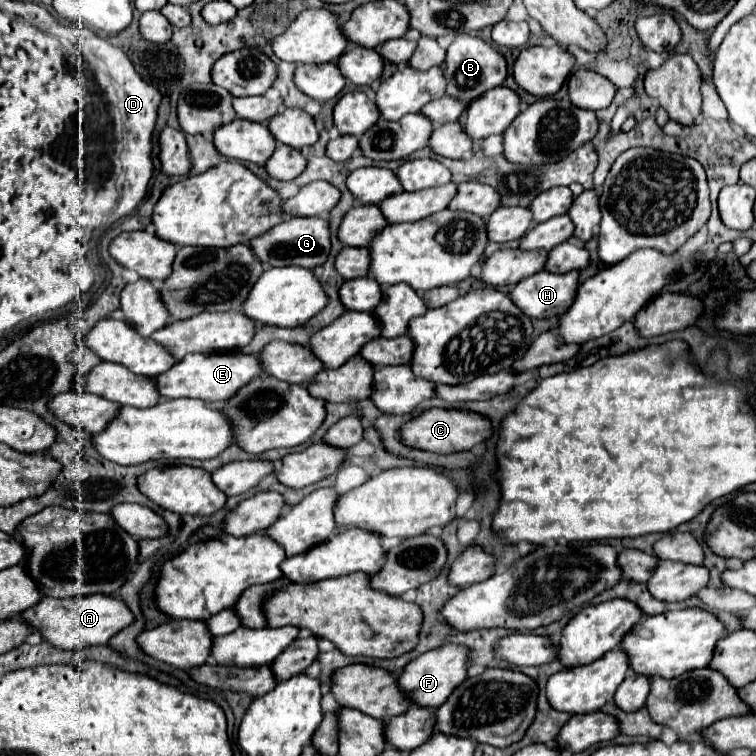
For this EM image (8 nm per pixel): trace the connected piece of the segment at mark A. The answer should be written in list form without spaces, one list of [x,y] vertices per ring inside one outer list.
[[[44,596],[40,604],[34,608],[28,608],[20,614],[26,622],[30,622],[44,640],[54,644],[62,650],[74,650],[74,648],[86,648],[90,644],[106,644],[112,636],[116,636],[120,630],[130,626],[134,622],[134,614],[126,606],[124,600],[114,596],[82,596],[82,598],[64,598],[56,600],[50,596]]]

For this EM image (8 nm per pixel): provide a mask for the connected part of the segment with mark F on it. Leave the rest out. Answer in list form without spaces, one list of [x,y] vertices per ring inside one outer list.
[[[446,642],[444,646],[428,650],[426,654],[420,654],[416,660],[412,660],[402,670],[398,684],[416,704],[434,710],[442,706],[442,702],[446,702],[452,690],[460,686],[460,682],[468,678],[468,660],[470,660],[470,650],[462,650],[462,646],[454,646],[454,642]]]

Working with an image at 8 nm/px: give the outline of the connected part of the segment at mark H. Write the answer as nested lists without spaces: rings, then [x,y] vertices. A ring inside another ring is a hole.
[[[542,270],[530,278],[524,278],[510,296],[514,304],[532,318],[562,316],[576,298],[578,278],[578,270],[566,274],[550,274],[548,270]]]

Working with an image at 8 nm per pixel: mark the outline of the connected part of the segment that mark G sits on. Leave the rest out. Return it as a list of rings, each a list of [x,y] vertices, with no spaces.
[[[314,216],[314,218],[290,218],[278,226],[274,226],[270,232],[254,238],[252,250],[256,256],[262,260],[264,268],[274,268],[274,266],[304,266],[304,268],[314,268],[322,266],[322,262],[328,260],[330,254],[330,224],[326,218]]]

